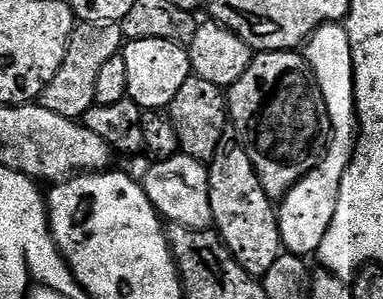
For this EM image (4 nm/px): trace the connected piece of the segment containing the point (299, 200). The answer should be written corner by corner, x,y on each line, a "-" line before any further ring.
340,23
323,25
308,38
302,53
316,77
318,87
322,91
322,99
326,99
326,111
332,124
332,135
324,153
322,171
306,174
278,205
281,246
295,257
307,258
308,253
315,254
319,250
322,239
326,239
326,231
334,219
340,178
352,162
354,146
358,140
358,122
352,82
352,52
345,26

